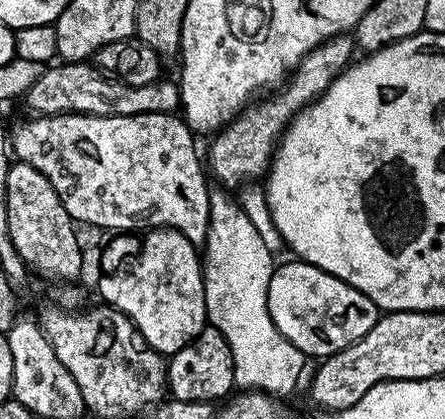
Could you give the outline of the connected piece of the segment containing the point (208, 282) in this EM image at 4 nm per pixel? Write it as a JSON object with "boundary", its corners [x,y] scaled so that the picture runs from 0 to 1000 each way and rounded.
{"boundary":[[[584,434],[542,439],[530,458],[542,499],[512,465],[501,451],[470,463],[467,561],[454,611],[463,764],[501,795],[519,833],[524,907],[535,926],[640,947],[670,914],[690,852],[661,811],[629,795],[602,737],[604,673],[622,635],[609,599],[634,597],[631,558],[618,547]]]}

